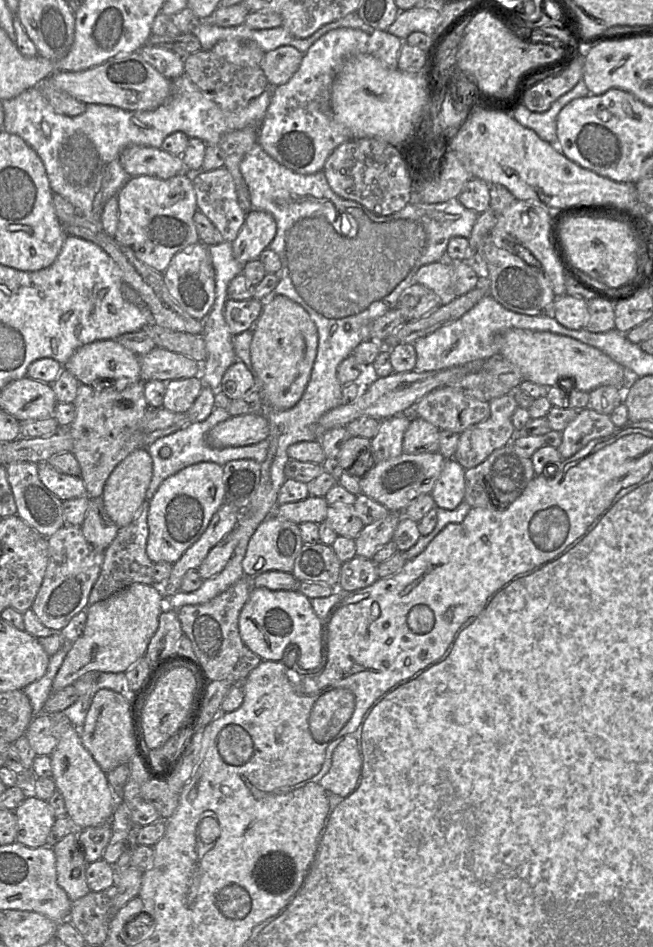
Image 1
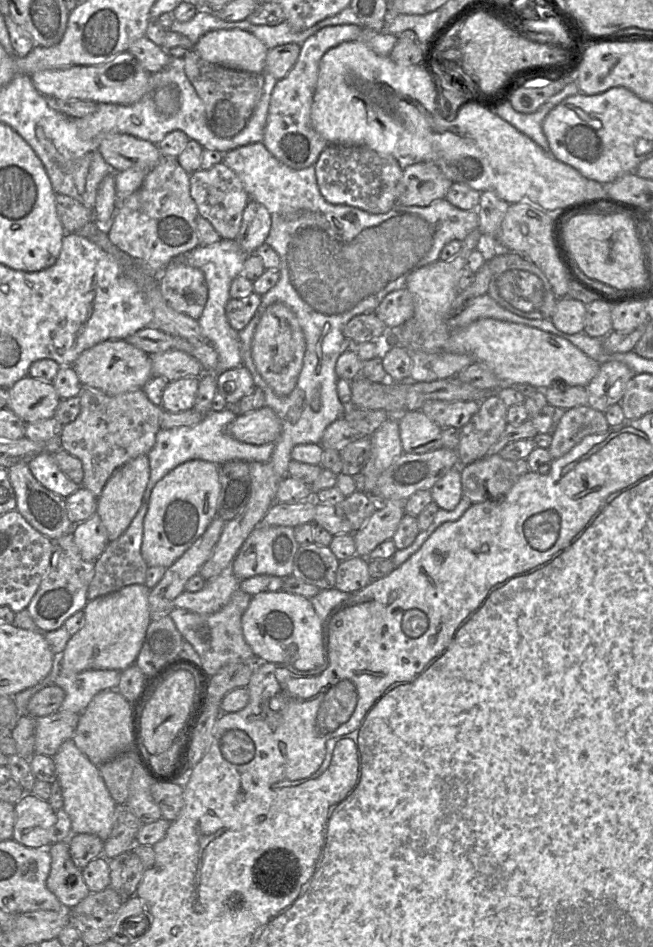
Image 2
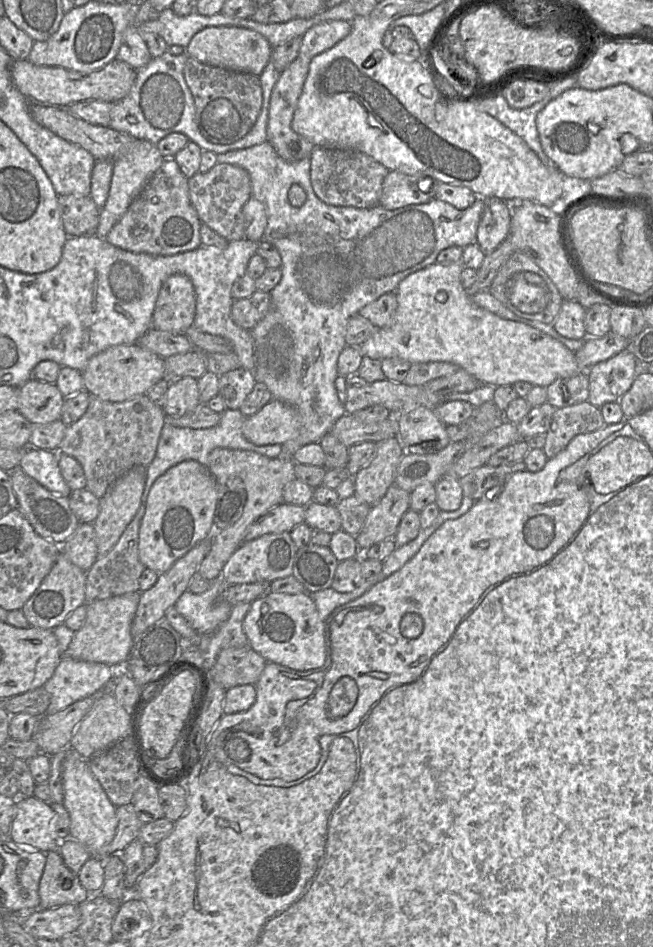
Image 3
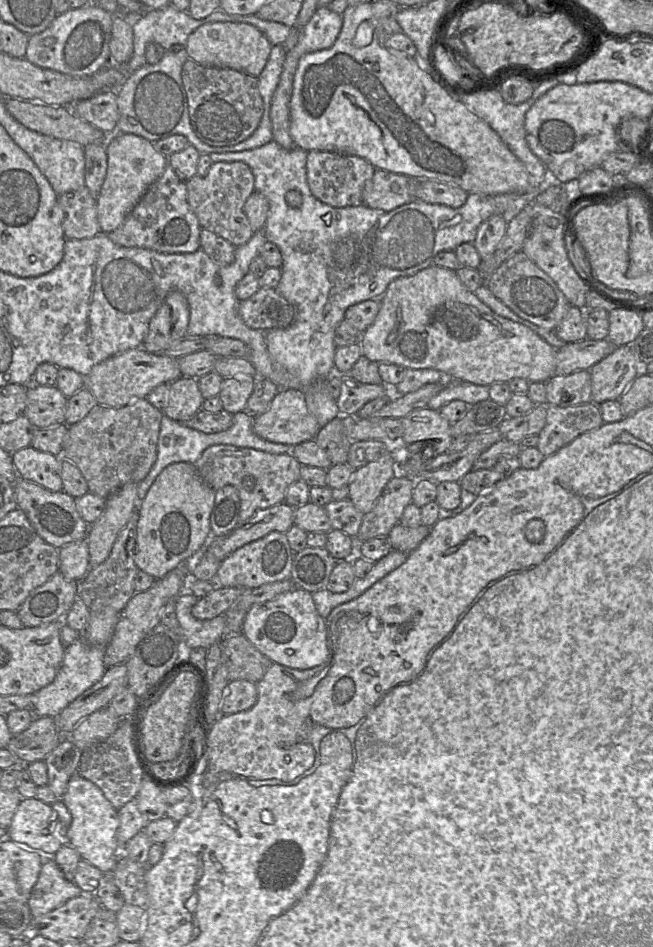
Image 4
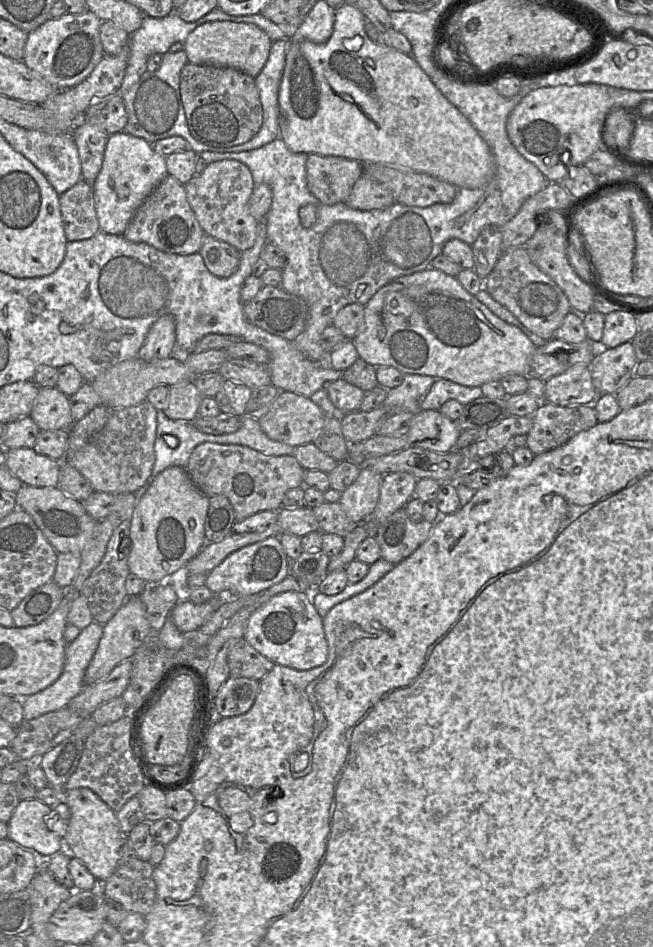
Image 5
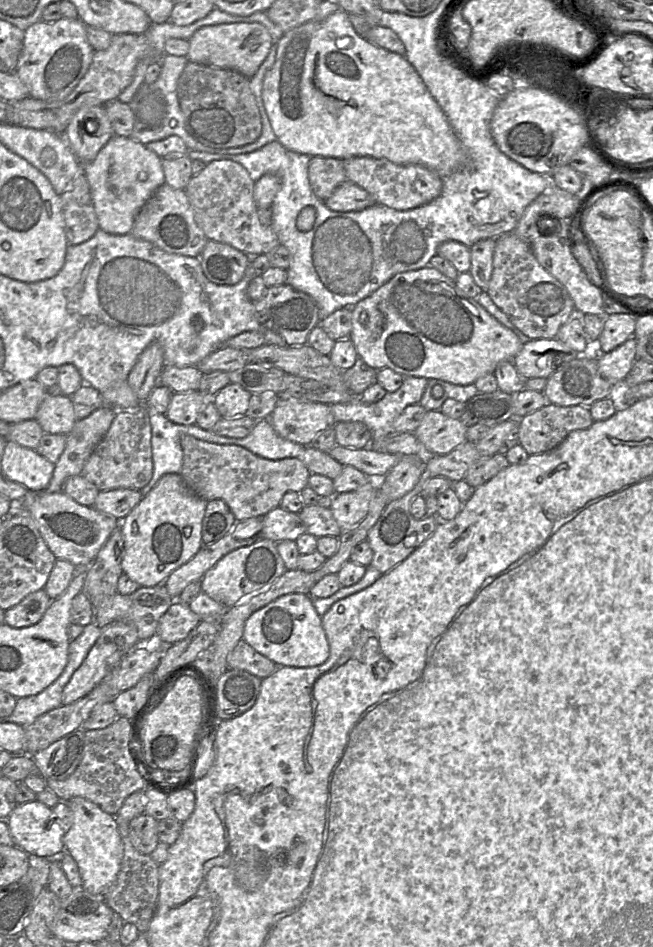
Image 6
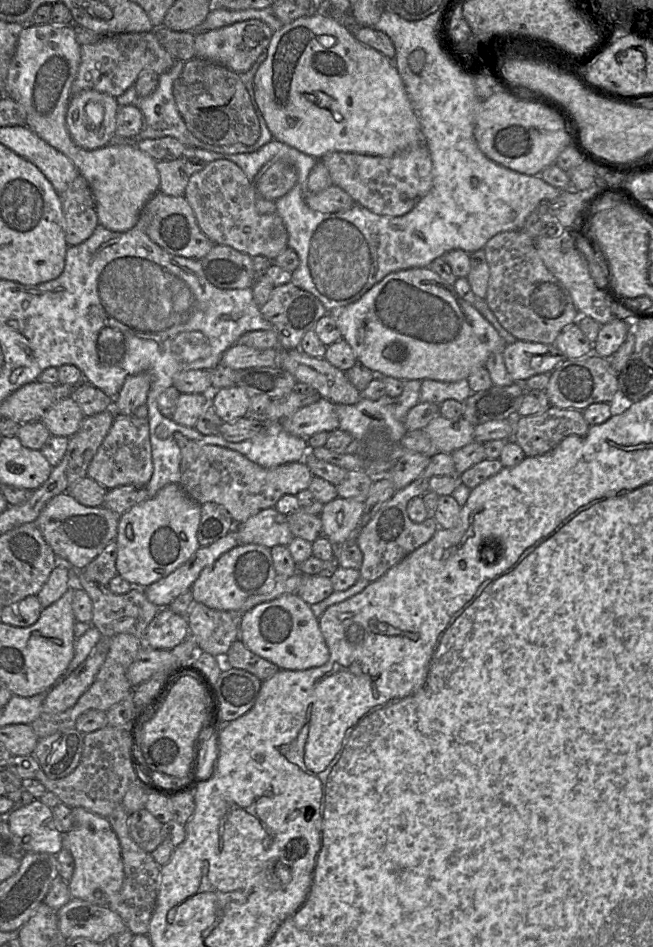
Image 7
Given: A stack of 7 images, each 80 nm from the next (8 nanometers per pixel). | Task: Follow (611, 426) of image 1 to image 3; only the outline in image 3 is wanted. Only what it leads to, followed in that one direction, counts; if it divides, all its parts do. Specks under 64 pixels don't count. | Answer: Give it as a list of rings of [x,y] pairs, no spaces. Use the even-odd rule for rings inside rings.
[[[588,401],[556,409],[545,434],[543,451],[550,459],[562,451],[575,436],[594,432],[605,425],[600,408]]]

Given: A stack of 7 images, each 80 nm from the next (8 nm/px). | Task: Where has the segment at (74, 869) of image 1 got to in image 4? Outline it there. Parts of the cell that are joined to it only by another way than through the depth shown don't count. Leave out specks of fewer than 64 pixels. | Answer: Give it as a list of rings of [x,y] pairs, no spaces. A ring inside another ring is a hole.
[[[47,859],[28,899],[31,916],[44,915],[80,894],[80,888],[65,878],[55,860]]]

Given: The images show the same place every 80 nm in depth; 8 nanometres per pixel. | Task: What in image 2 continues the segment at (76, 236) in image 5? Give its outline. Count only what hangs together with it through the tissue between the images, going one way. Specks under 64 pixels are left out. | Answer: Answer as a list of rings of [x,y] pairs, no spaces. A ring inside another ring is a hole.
[[[63,194],[55,195],[58,218],[66,234],[78,233],[94,220],[94,209],[89,209],[77,200]]]

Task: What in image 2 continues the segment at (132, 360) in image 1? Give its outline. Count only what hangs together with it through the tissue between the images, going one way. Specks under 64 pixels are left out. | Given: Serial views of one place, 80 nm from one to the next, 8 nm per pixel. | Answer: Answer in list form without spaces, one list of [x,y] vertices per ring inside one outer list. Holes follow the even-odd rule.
[[[126,340],[103,341],[84,350],[72,367],[83,386],[96,388],[107,395],[143,389],[153,377],[150,355]]]

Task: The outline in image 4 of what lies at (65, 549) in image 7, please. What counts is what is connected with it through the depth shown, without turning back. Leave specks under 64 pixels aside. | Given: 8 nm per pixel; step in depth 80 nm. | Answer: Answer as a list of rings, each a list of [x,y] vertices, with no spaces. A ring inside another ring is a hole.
[[[18,475],[13,483],[13,488],[17,507],[26,514],[33,528],[47,543],[56,548],[61,548],[73,541],[86,538],[89,524],[79,515],[74,497],[64,491],[50,491]]]

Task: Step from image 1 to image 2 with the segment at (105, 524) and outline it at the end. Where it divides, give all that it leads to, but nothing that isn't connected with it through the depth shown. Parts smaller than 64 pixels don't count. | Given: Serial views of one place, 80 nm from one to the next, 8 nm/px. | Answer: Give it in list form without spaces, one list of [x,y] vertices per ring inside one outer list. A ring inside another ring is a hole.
[[[97,513],[75,524],[71,533],[85,561],[96,561],[109,542],[106,529]]]

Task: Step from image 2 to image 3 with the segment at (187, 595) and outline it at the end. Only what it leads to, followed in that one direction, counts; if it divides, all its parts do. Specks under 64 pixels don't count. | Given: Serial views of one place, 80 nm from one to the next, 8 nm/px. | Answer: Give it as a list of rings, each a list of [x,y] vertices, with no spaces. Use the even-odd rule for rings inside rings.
[[[220,575],[210,581],[209,588],[200,594],[189,590],[183,592],[174,607],[195,631],[200,634],[211,633],[230,615],[233,605],[221,599],[221,593],[227,586]]]

